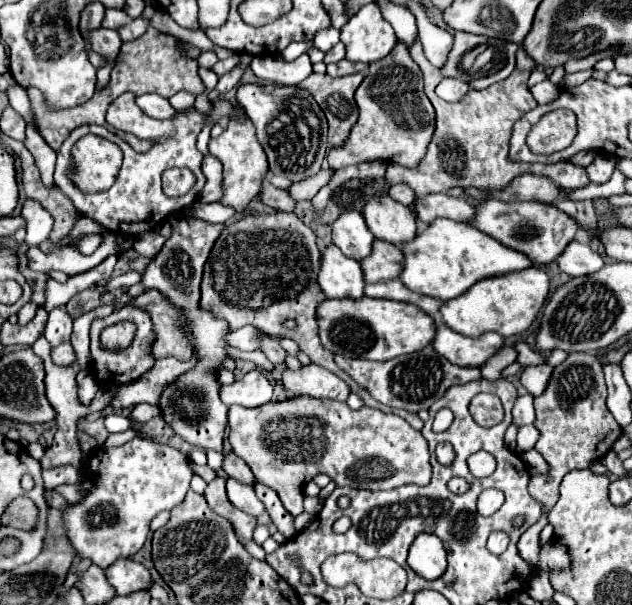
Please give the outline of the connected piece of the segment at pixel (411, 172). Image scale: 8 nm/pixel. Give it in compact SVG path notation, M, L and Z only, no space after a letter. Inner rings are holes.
M420 42L410 46L412 60L420 66L424 74L424 92L430 98L434 110L436 110L436 128L434 138L430 140L430 146L426 150L426 156L422 162L414 168L388 164L386 178L390 184L406 182L416 196L426 196L432 192L446 192L454 186L474 186L474 188L488 188L488 190L500 190L504 188L512 178L532 172L532 174L544 174L550 176L562 190L566 188L578 188L588 184L586 170L580 166L574 166L570 162L558 162L558 164L526 164L526 162L514 162L508 156L510 150L510 134L512 126L522 114L532 110L536 104L534 96L528 90L528 76L530 72L514 70L506 80L492 84L486 90L468 90L466 96L460 102L444 102L434 94L436 84L442 80L436 66L432 66L422 52Z

